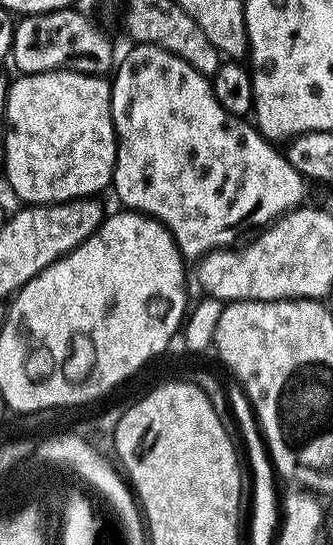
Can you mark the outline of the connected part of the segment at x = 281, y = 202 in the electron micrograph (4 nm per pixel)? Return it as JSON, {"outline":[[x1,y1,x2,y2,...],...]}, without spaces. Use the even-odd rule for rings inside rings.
{"outline":[[135,44,130,48,134,49,127,51,123,61,121,58,117,62,112,73,110,86,110,114,114,120,114,136,118,139,118,158,114,164,112,190,114,189,115,195,126,204,123,206,127,210,144,213,148,217,155,217,170,232,183,258,201,259,216,249,233,246,239,239,247,236,245,233,249,229,255,228,254,230,257,230,259,227,265,227,277,221,282,214,299,208,305,202,302,200,305,199,306,188,308,188,306,178,300,175,300,171,296,171,296,167,292,167,292,163,288,163,285,152,267,141,249,120,232,116,228,111,224,111,224,107,220,107,220,103,216,103,214,92,207,77,197,73,188,63,184,63,184,59,180,59,155,45]]}

